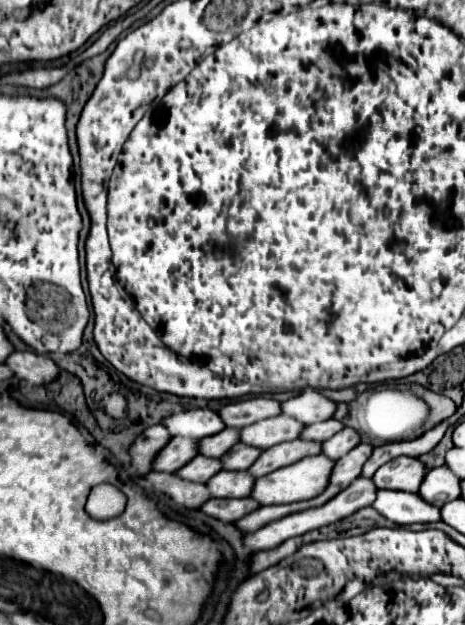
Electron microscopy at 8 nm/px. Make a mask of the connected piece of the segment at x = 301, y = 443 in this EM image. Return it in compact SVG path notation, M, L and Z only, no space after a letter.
M291 440L291 442L281 442L277 446L267 448L257 462L249 468L249 472L259 478L265 474L271 474L273 470L279 470L283 466L295 464L299 458L307 458L307 456L315 456L321 454L321 442L313 442L313 440Z

